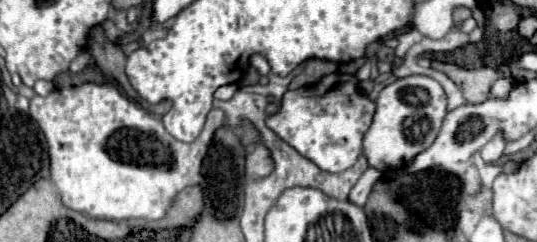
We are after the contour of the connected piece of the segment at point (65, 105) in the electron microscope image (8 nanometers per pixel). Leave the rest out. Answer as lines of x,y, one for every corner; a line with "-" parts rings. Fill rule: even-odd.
85,82
57,88
49,96
35,96
29,112
47,140
49,174
41,180
51,180
63,204
75,212
85,212
91,218
103,220
159,220
165,216
179,190
199,184
201,180
201,172
195,172
195,144
185,144
169,136
159,118
129,100
113,82

